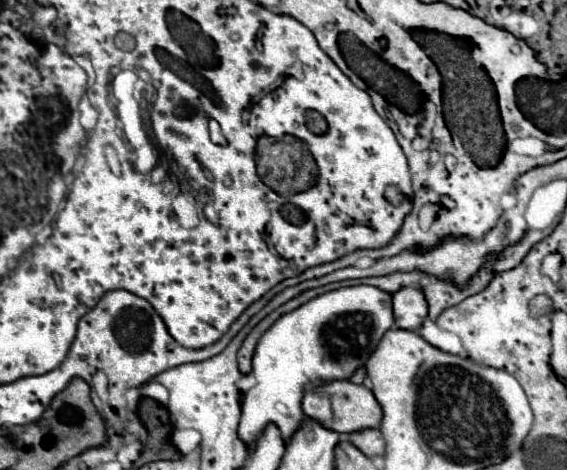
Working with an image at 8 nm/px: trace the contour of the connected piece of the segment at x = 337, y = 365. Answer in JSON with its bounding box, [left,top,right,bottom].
[239,284,393,446]

